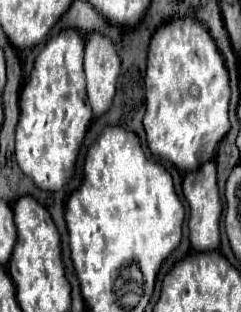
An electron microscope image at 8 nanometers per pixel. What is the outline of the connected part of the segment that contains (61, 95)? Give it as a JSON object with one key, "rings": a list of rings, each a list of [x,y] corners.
{"rings":[[[68,28],[56,42],[48,42],[38,54],[32,74],[20,94],[16,160],[22,172],[42,190],[60,190],[70,180],[80,144],[92,122],[92,110],[86,102],[82,54],[84,40],[74,28]]]}

